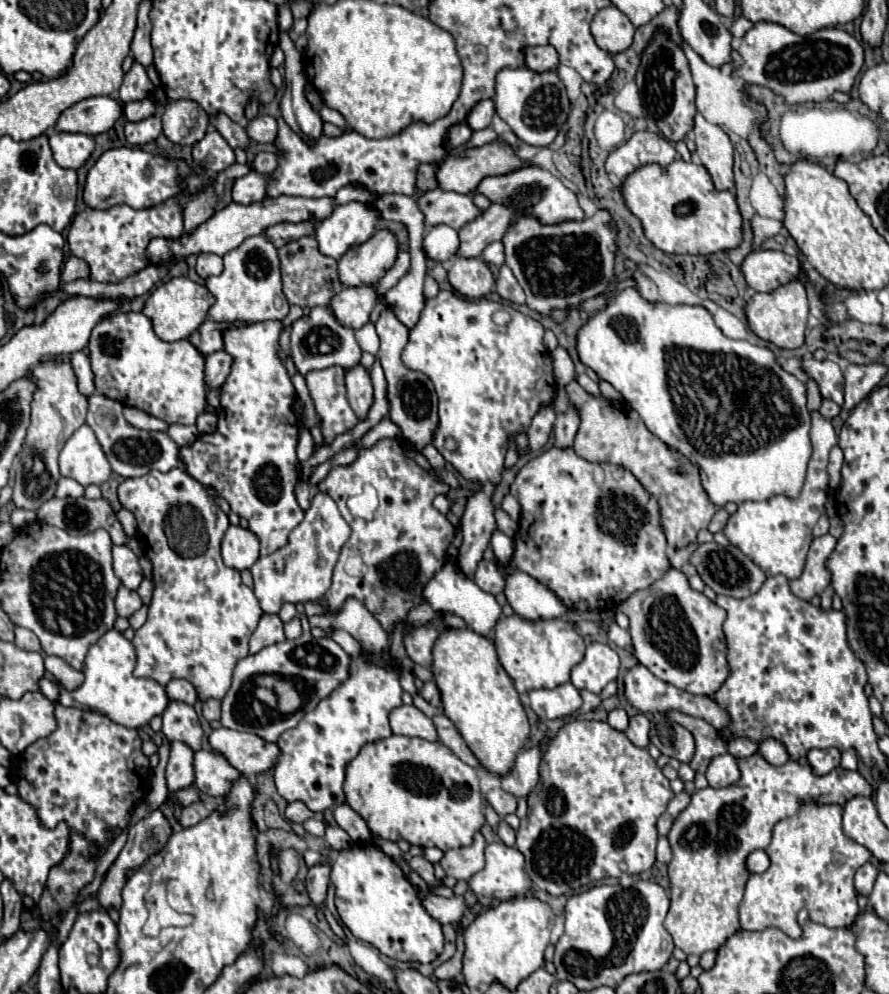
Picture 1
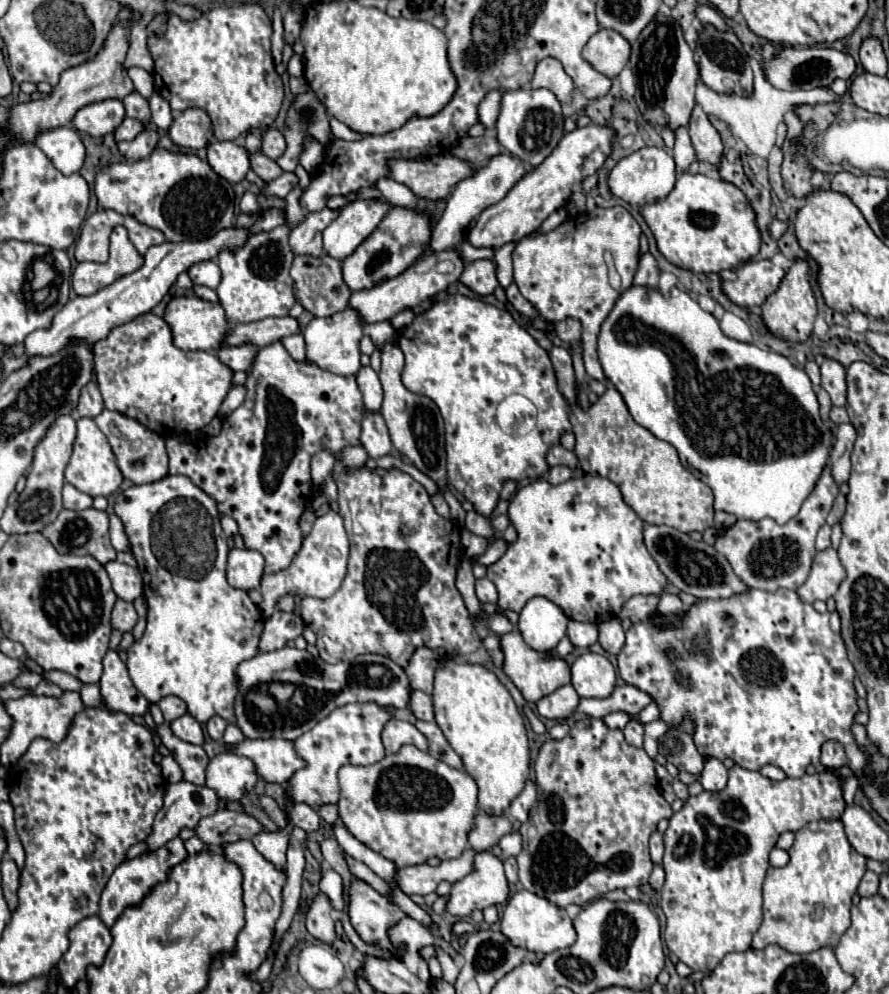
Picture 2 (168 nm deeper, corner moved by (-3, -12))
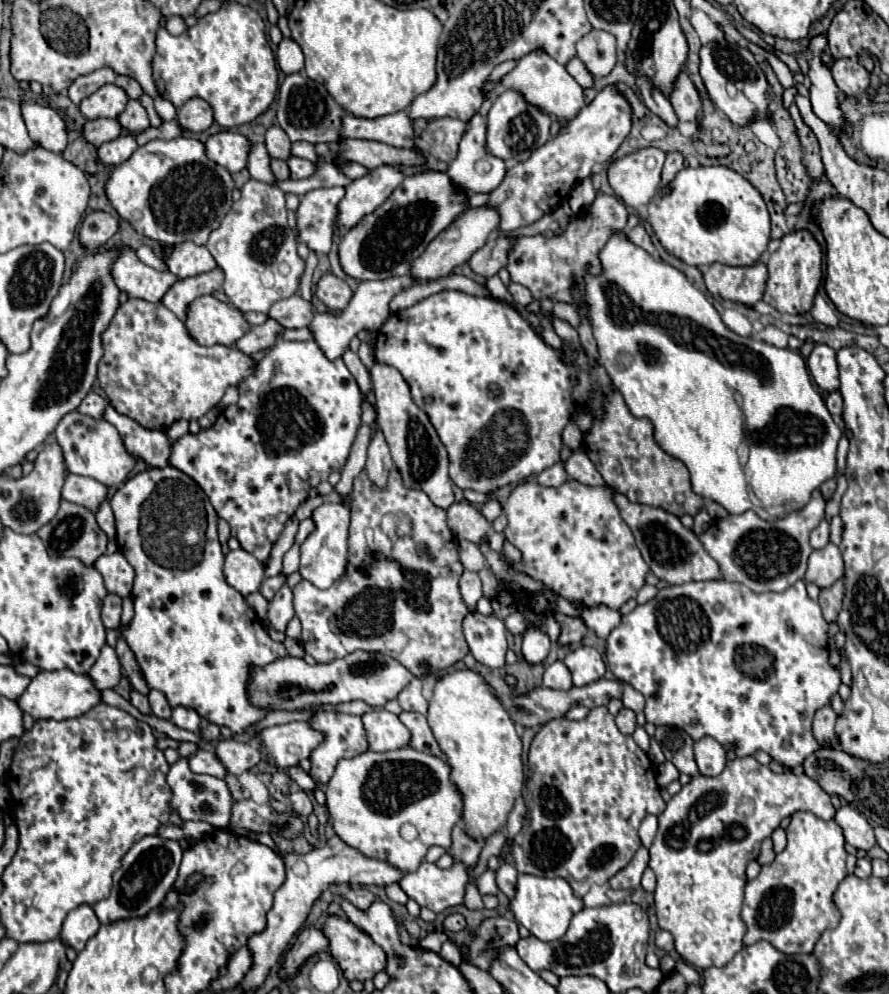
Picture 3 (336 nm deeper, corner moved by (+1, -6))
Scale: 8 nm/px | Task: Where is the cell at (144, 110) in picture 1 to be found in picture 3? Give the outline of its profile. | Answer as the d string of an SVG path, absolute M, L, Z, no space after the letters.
M97 118L97 120L87 120L83 126L83 138L93 144L93 146L101 146L103 142L115 140L121 134L119 122L113 118Z

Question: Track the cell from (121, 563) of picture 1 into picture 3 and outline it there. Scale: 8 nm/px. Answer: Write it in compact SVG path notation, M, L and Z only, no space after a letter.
M115 552L111 556L103 554L95 562L95 568L103 576L107 592L117 594L121 598L125 598L125 596L131 594L131 584L133 584L135 572L133 572L131 564L125 560L125 556L121 552Z

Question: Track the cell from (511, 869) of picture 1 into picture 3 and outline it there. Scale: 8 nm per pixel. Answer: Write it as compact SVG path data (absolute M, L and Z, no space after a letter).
M421 862L417 872L407 874L399 880L399 886L421 908L425 906L431 912L439 914L463 902L469 874L471 870L463 868L463 864L453 864L447 870L439 870L431 862Z

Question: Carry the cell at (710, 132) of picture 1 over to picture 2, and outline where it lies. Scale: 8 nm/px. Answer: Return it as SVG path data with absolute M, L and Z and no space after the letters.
M695 106L693 114L691 114L691 122L689 122L687 130L691 136L693 148L697 152L697 160L707 162L715 170L719 170L719 164L723 158L723 142L721 142L717 130L711 126L709 118L703 114L703 110L699 110L699 106Z

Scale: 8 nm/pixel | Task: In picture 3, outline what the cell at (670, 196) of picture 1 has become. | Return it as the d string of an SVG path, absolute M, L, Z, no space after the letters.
M699 166L683 168L681 172L677 172L675 180L651 198L649 222L667 252L697 268L709 266L713 262L721 262L727 266L751 266L759 262L771 238L771 220L763 196L751 182L747 182L741 174L727 166Z

